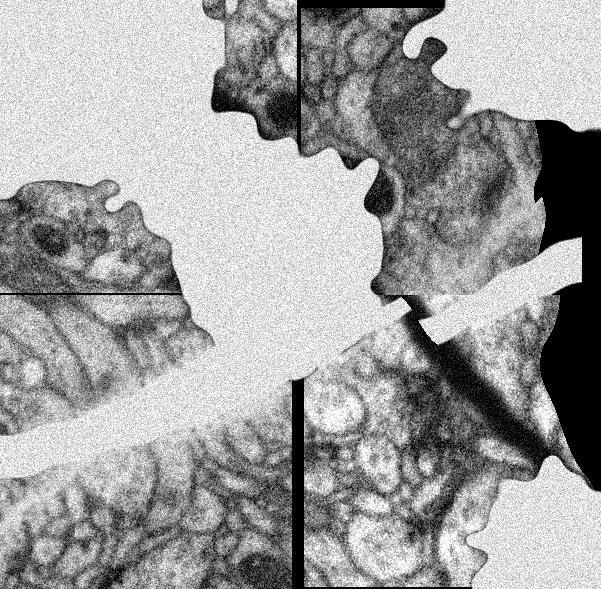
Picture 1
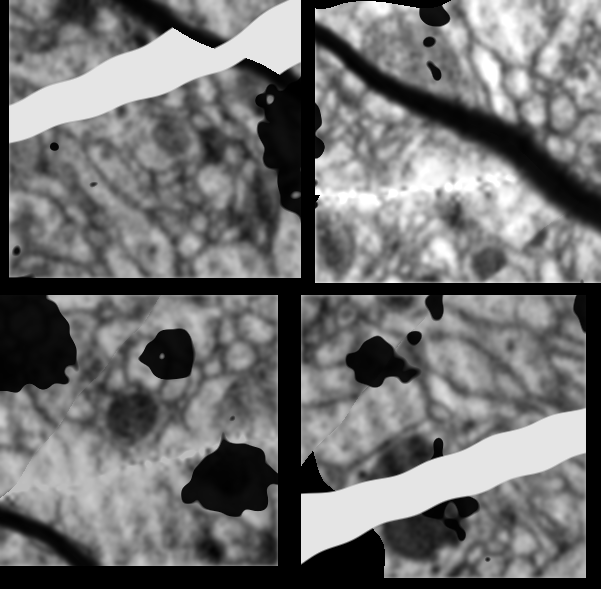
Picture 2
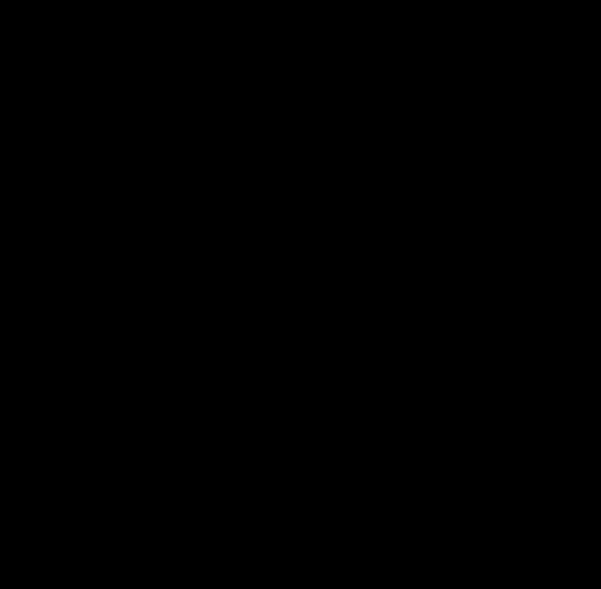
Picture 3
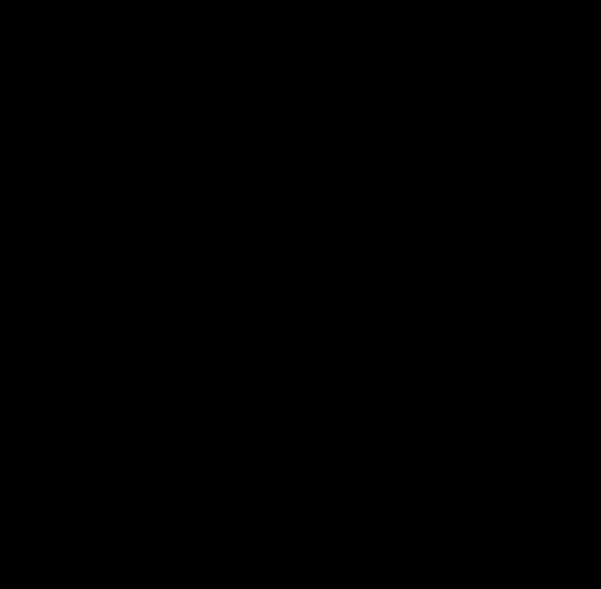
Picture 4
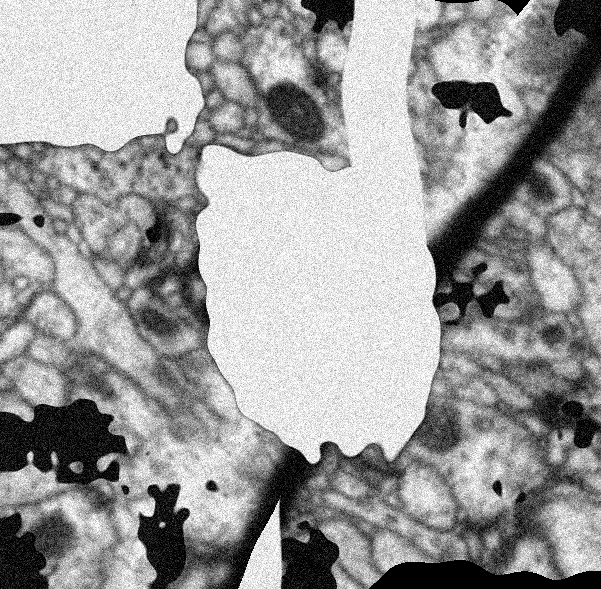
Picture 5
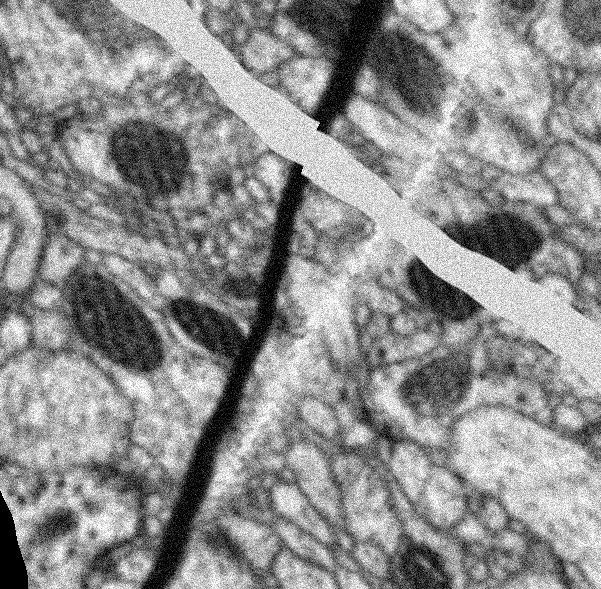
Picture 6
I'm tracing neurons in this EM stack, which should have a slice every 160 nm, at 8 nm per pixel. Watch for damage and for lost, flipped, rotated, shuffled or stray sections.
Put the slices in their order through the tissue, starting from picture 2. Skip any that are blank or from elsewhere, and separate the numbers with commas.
2, 1, 5, 6

